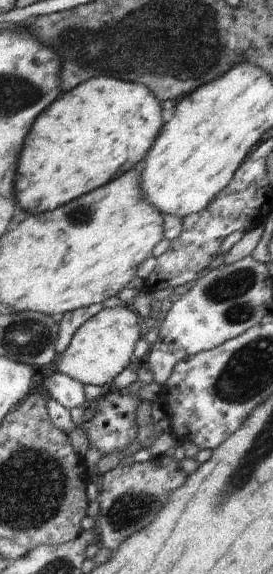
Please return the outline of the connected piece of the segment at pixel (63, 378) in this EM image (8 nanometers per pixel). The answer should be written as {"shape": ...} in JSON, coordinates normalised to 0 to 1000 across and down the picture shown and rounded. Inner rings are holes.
{"shape":[[[209,646],[158,664],[150,676],[179,692],[198,693],[249,714],[278,707],[308,713],[341,706],[341,700],[315,697],[315,683],[308,683],[315,672],[308,671],[286,660]]]}

